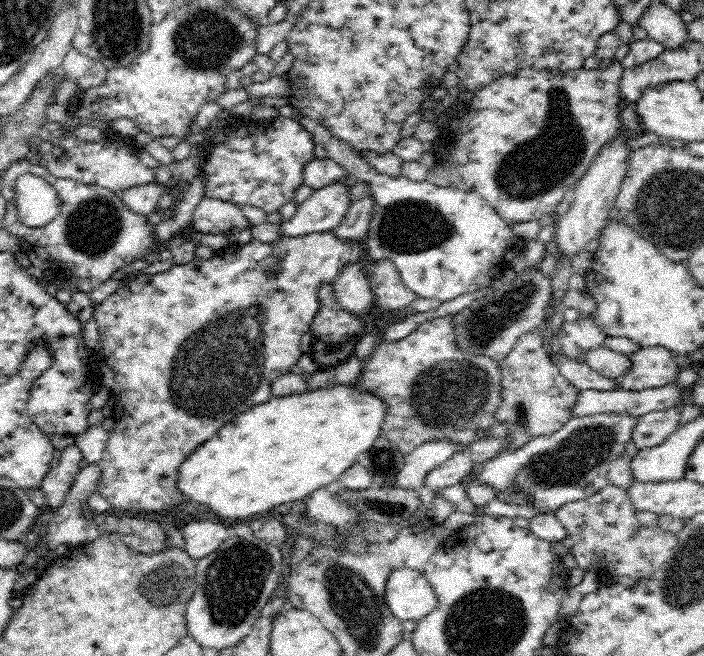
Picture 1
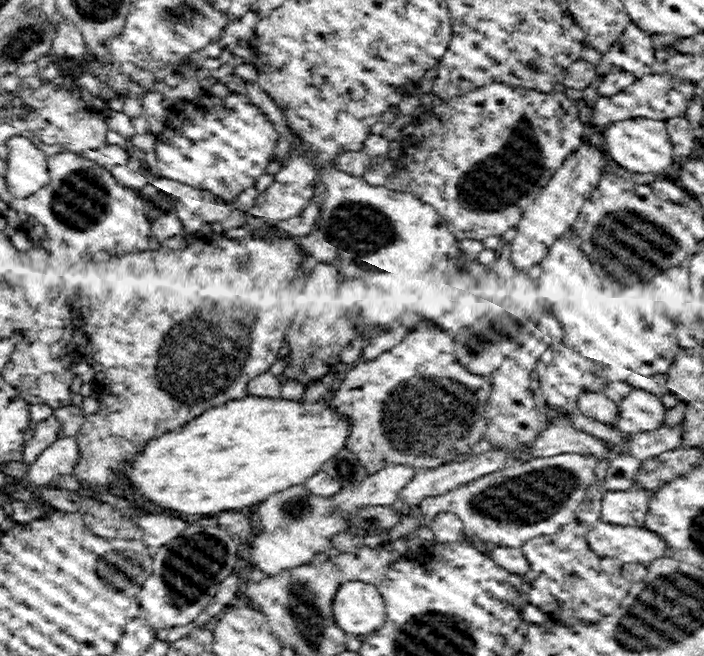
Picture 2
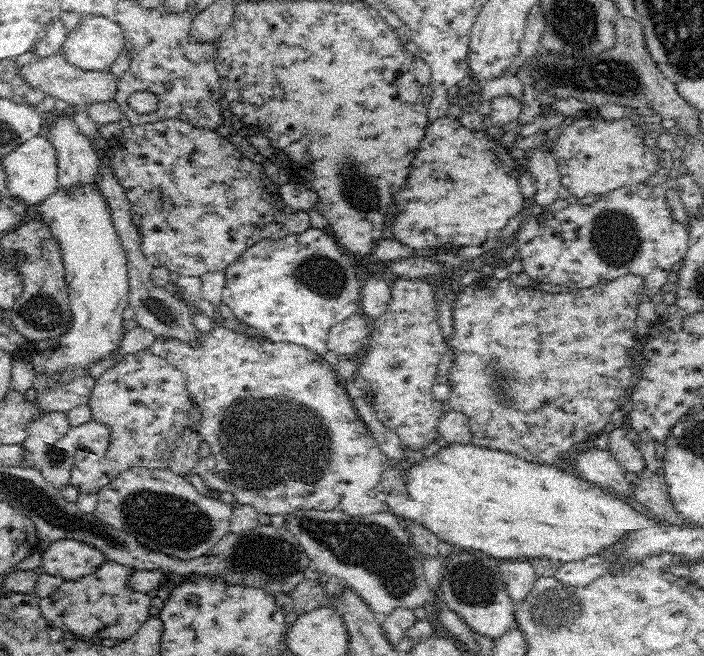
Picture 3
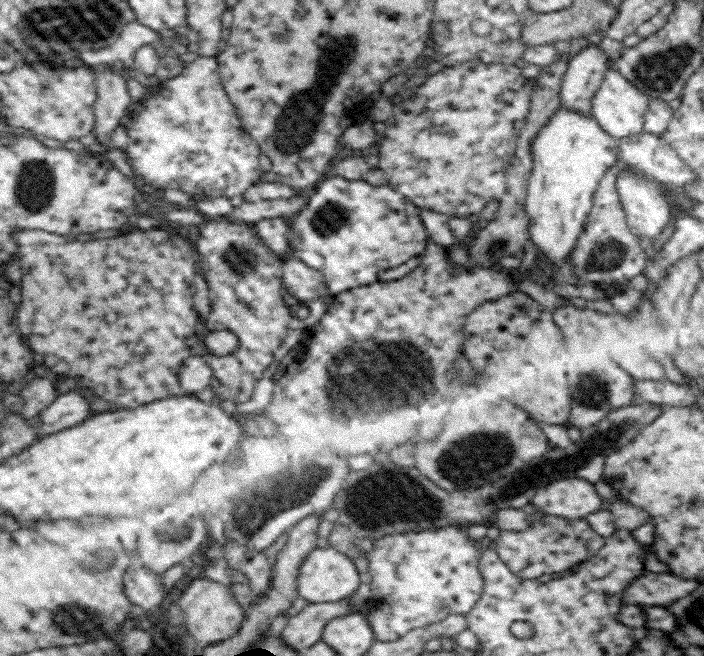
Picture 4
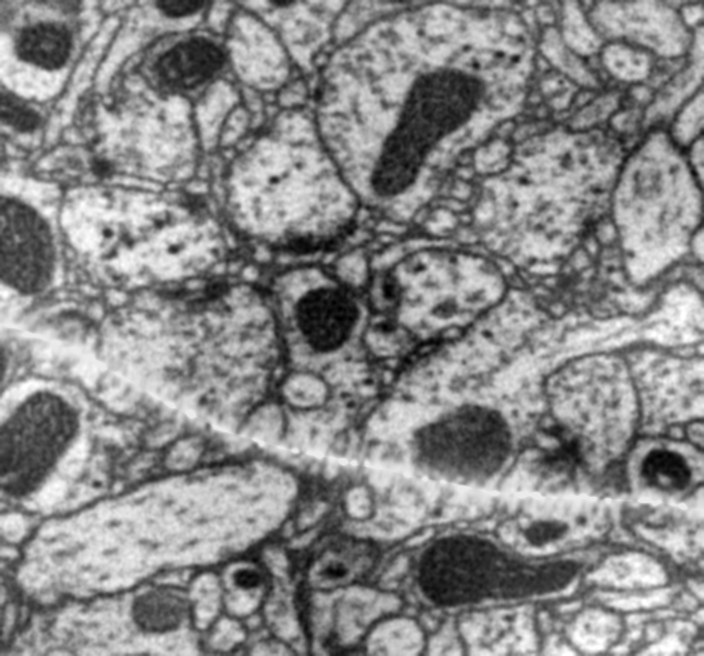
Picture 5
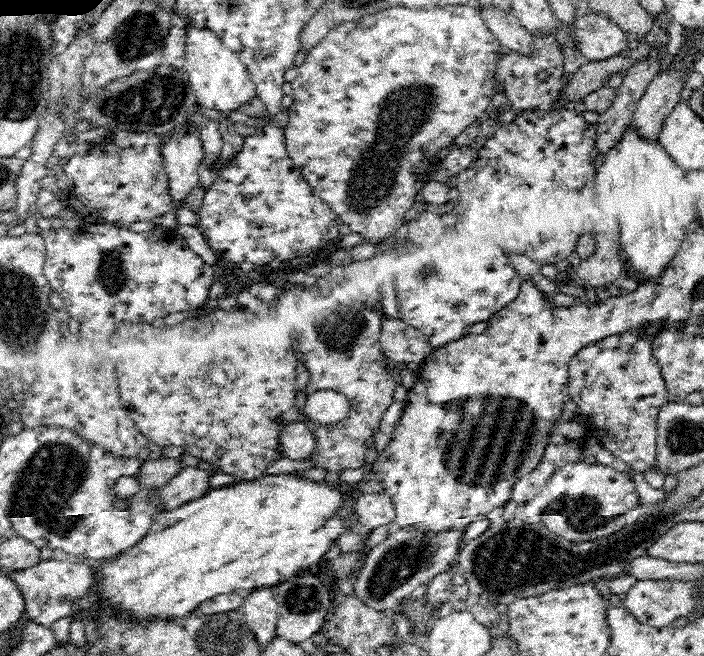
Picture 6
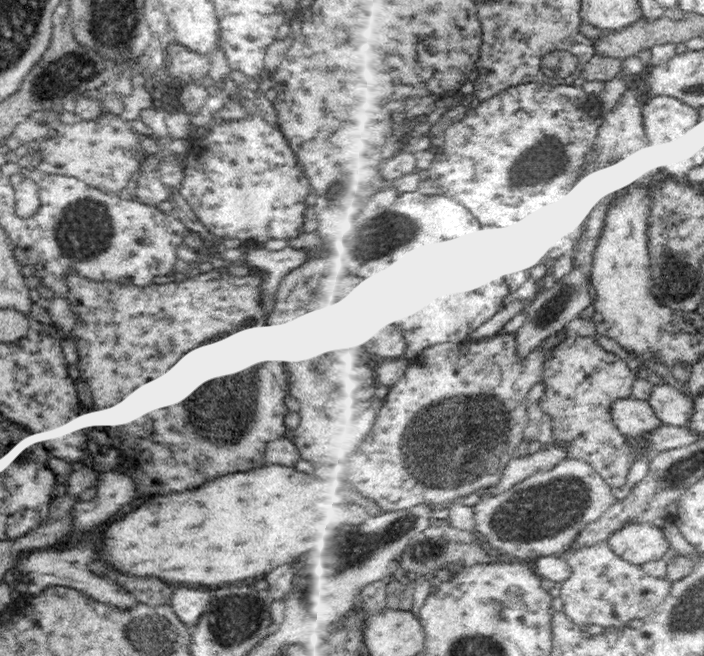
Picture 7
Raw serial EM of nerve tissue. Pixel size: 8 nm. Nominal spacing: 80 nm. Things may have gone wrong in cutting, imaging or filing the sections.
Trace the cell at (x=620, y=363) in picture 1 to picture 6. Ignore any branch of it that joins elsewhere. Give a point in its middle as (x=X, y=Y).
(x=688, y=436)

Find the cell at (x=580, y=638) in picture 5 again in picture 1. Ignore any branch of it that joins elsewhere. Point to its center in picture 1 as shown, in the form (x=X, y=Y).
(x=604, y=530)

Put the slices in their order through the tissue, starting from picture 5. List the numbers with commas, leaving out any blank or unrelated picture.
5, 6, 4, 3, 7, 2, 1

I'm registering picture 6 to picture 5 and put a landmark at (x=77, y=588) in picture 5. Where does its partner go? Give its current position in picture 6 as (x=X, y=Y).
(x=134, y=625)

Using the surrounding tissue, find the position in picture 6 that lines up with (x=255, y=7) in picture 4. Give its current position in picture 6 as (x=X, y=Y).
(x=316, y=75)

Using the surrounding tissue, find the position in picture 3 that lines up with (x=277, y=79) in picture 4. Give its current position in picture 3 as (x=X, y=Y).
(x=373, y=134)

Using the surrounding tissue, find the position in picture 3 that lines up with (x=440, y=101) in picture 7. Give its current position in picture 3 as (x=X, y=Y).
(x=261, y=133)

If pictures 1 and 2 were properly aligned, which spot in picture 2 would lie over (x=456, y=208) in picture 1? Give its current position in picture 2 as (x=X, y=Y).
(x=409, y=216)

